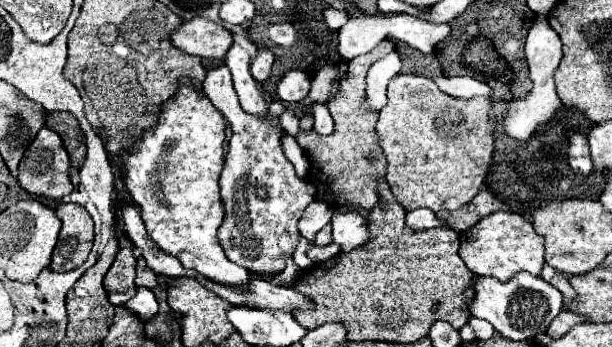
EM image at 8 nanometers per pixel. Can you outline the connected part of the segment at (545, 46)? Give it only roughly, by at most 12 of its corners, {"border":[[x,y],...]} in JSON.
{"border":[[546,19],[524,51],[534,81],[520,101],[498,101],[490,119],[522,143],[562,109],[554,71],[562,41]]}

